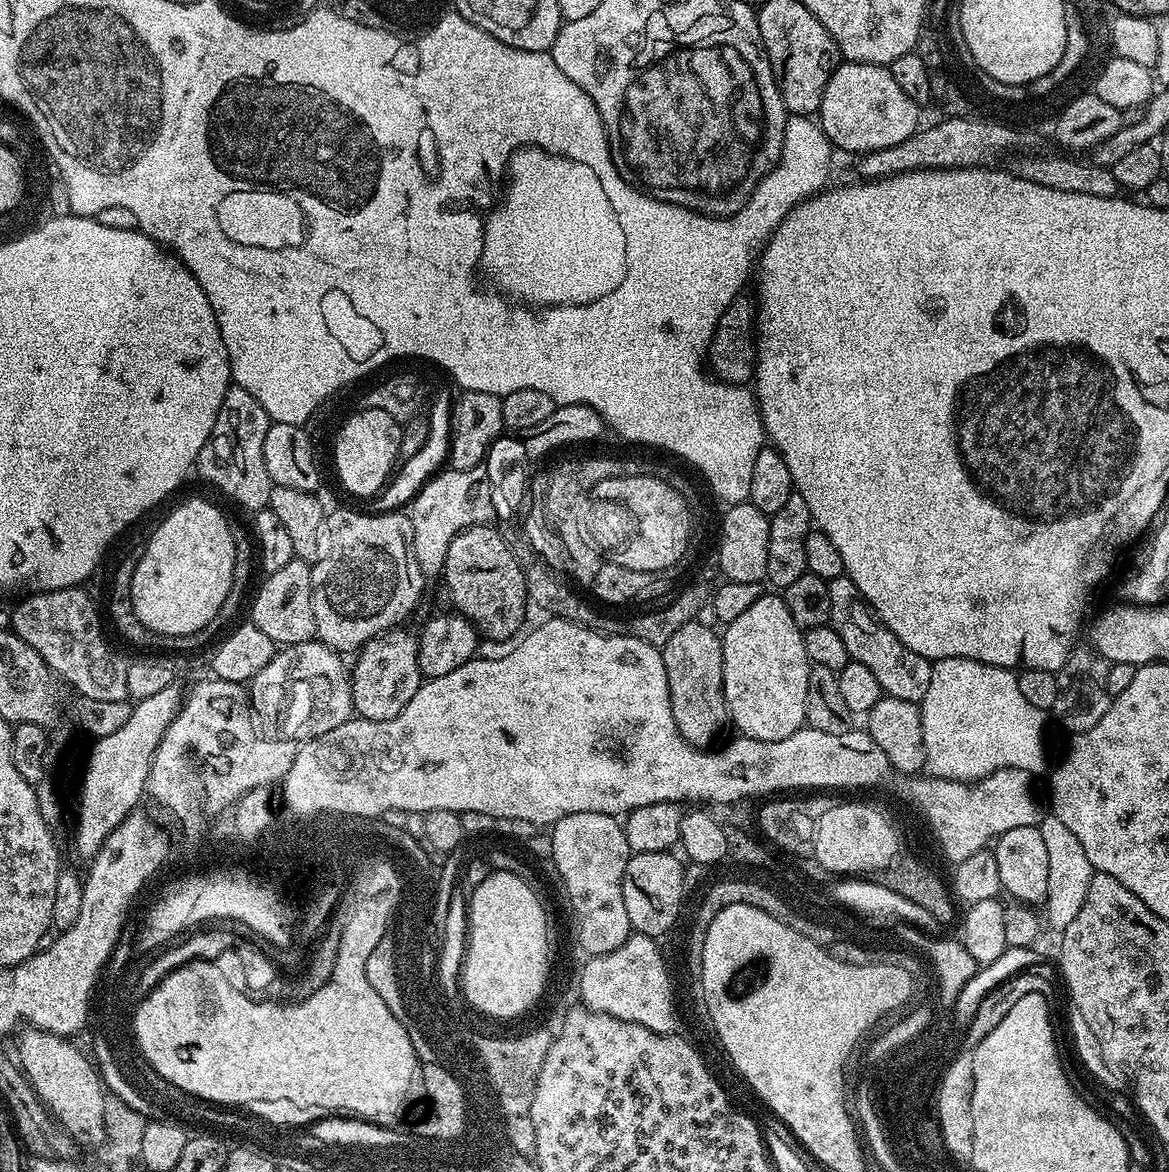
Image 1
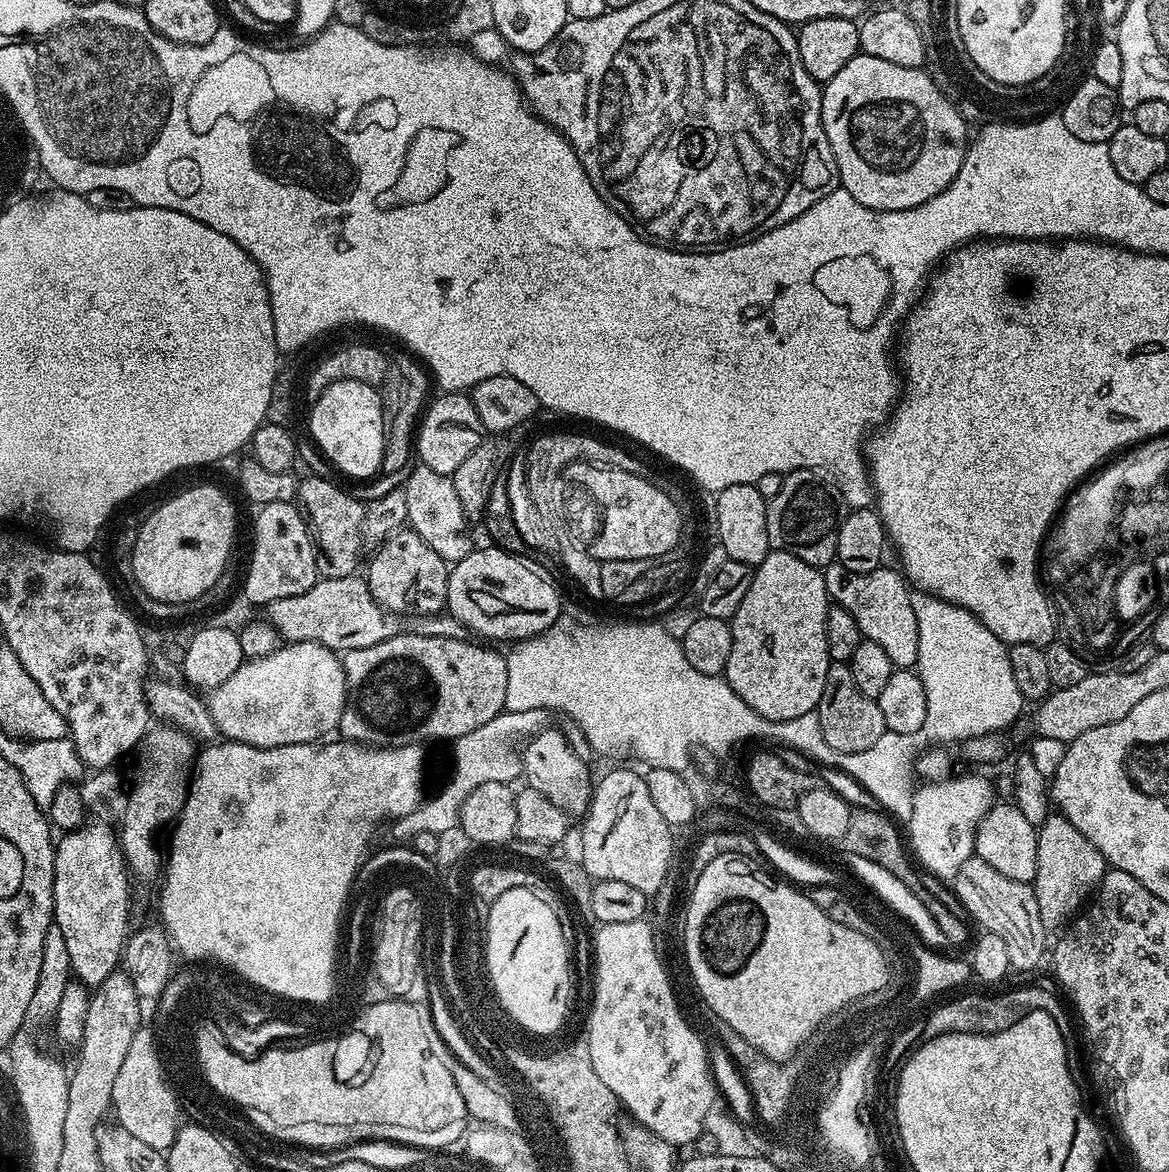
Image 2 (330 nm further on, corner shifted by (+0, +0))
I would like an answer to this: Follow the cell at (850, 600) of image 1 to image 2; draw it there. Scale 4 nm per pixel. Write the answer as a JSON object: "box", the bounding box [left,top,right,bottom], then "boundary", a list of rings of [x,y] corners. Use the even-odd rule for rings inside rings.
{"box":[822,562,918,669],"boundary":[[[838,562],[827,564],[822,569],[826,590],[832,604],[840,604],[858,622],[861,637],[878,642],[890,657],[893,669],[915,669],[918,658],[918,618],[914,618],[912,592],[903,573],[889,566],[881,566],[866,574],[845,573]]]}

